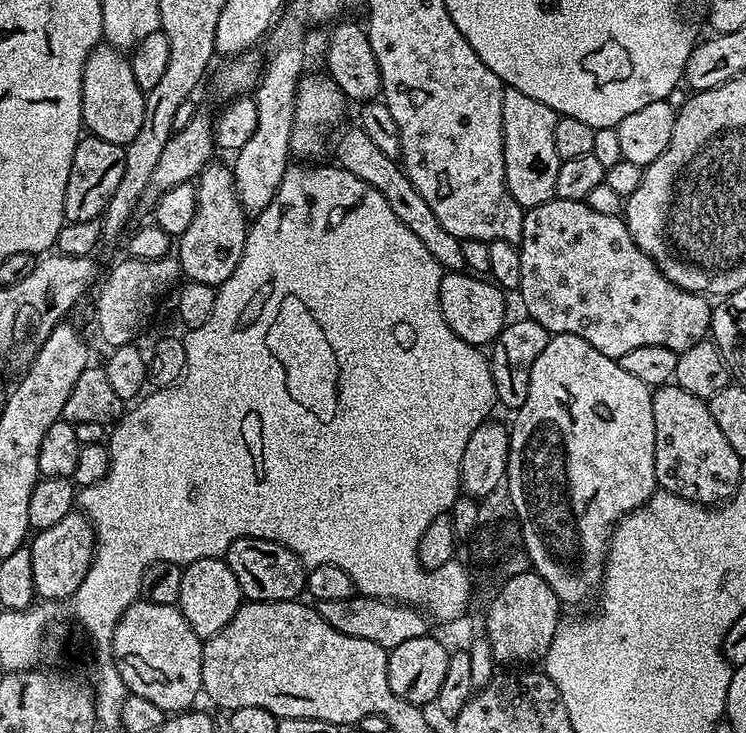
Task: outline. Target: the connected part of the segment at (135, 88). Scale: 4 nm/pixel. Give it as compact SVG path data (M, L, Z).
M101 42L93 48L86 58L82 74L83 127L91 135L127 146L142 126L145 95L138 82L134 82L131 59L121 49L107 42Z

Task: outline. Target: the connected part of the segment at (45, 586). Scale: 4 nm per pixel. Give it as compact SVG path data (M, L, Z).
M73 510L70 514L66 514L66 518L62 518L62 522L57 522L54 526L50 526L50 530L45 532L36 532L31 537L30 549L33 560L33 578L35 586L35 595L41 600L64 600L71 601L72 595L78 590L78 586L82 586L82 578L86 578L86 574L92 565L92 557L96 555L96 535L92 529L92 523L83 511Z

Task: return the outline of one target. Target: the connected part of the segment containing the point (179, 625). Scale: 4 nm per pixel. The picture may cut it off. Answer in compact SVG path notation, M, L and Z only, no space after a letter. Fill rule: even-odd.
M143 598L135 600L122 614L118 626L114 630L114 638L110 645L111 659L118 674L122 678L125 689L131 695L141 696L154 702L165 714L179 714L191 709L196 699L201 699L204 683L202 682L202 641L194 630L190 630L190 622L180 613L175 604L159 604Z

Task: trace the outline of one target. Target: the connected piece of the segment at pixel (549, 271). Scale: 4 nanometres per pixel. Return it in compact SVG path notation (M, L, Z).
M551 200L542 206L534 206L524 213L522 222L522 238L519 242L520 257L522 258L522 282L518 289L518 297L524 303L527 319L538 322L549 334L578 334L578 338L586 338L594 350L602 350L612 360L620 360L622 354L634 350L638 346L666 346L666 350L674 350L682 353L690 350L700 340L709 335L712 327L713 305L709 297L702 296L698 292L687 292L677 284L670 283L659 264L656 264L645 252L636 245L630 230L625 226L620 216L610 214L598 214L598 210L590 210L590 206L583 200Z

